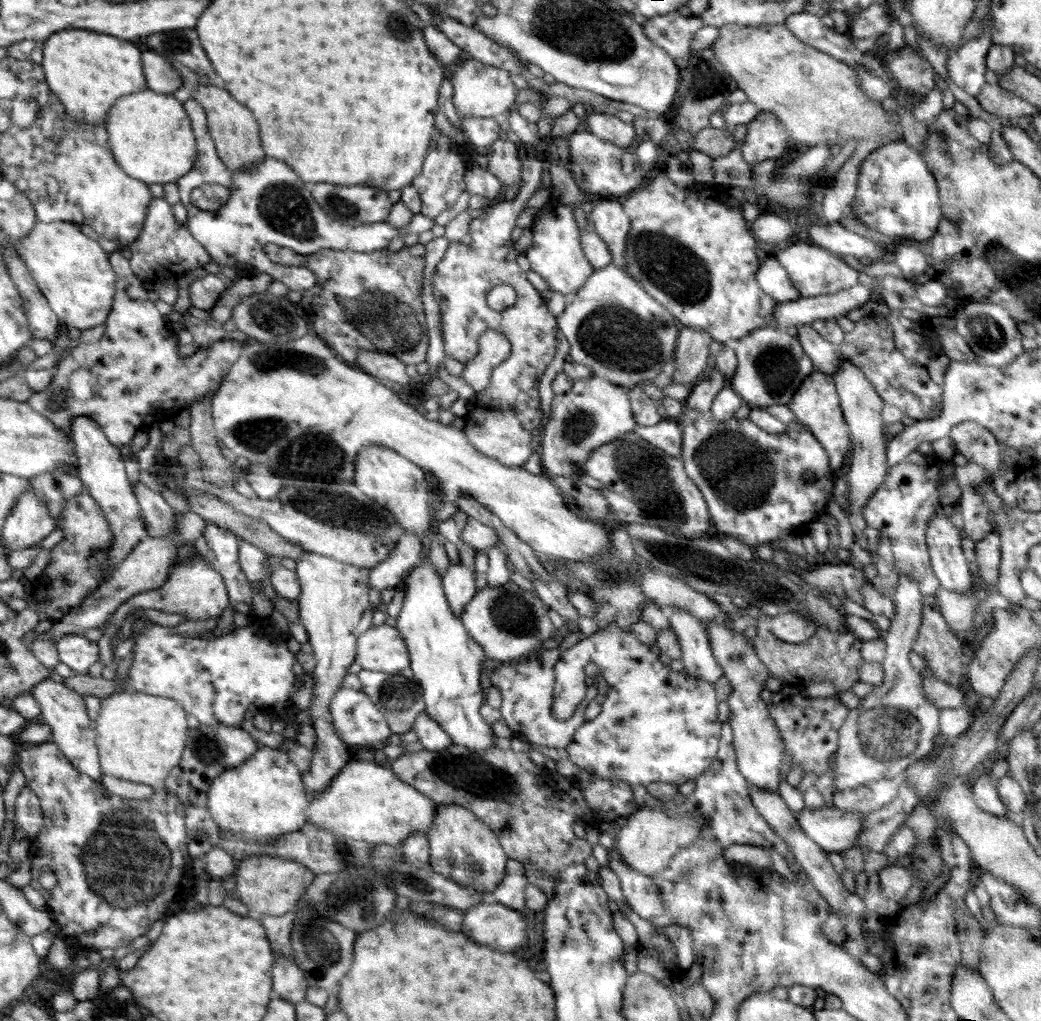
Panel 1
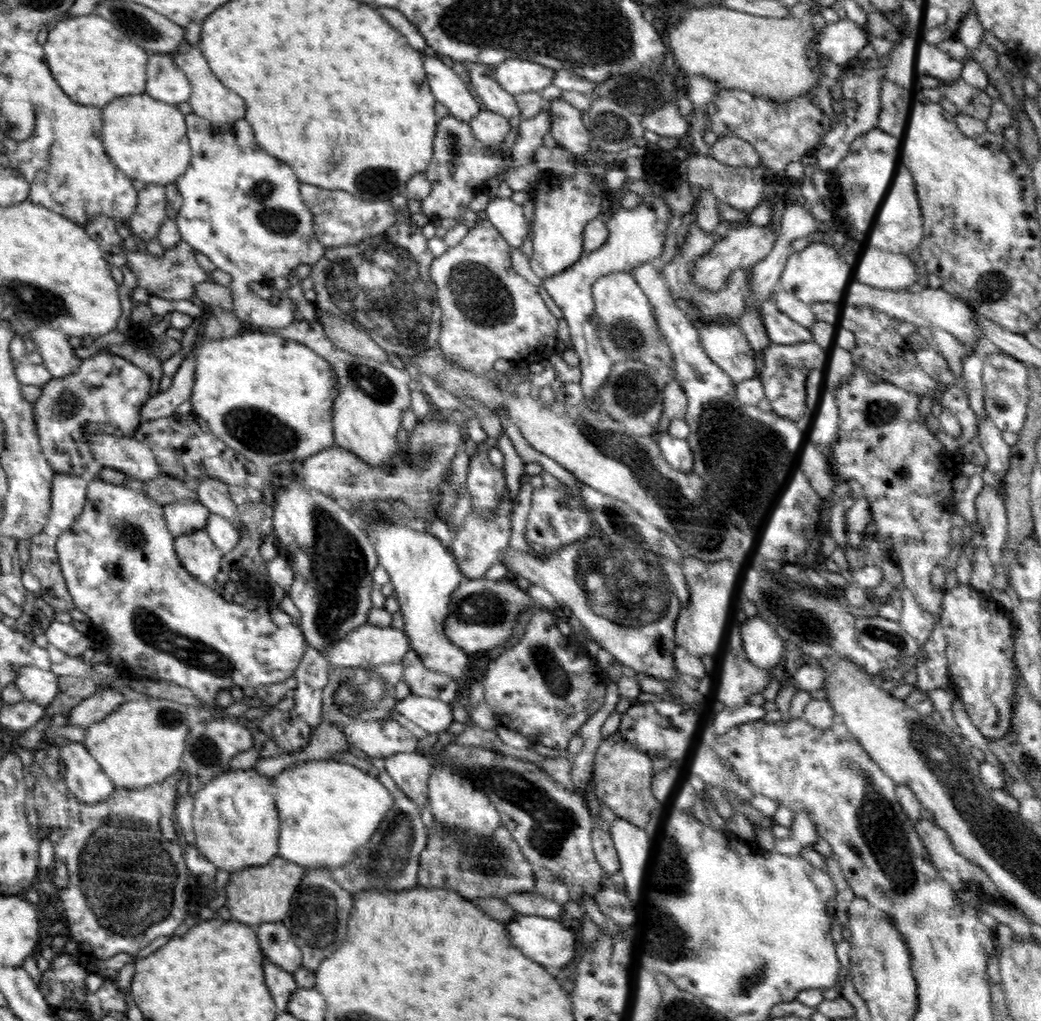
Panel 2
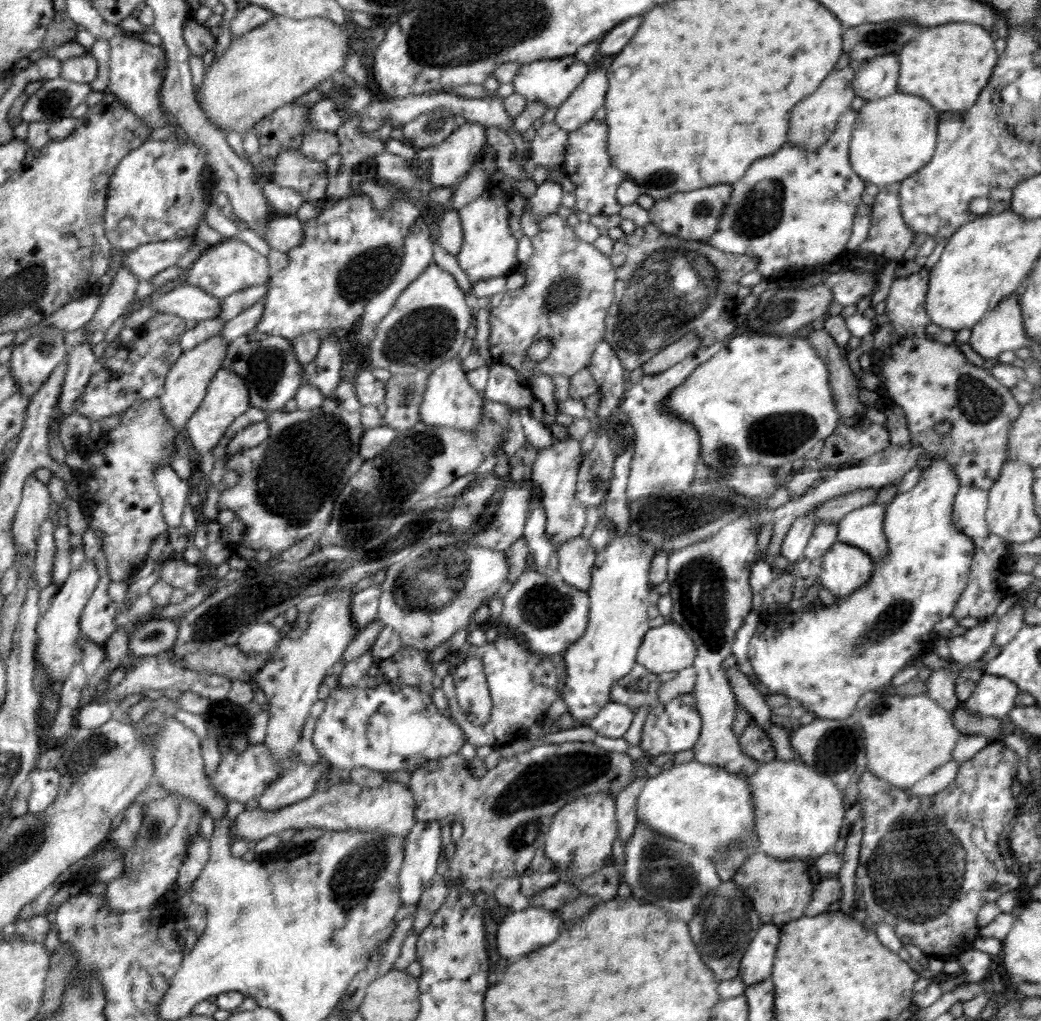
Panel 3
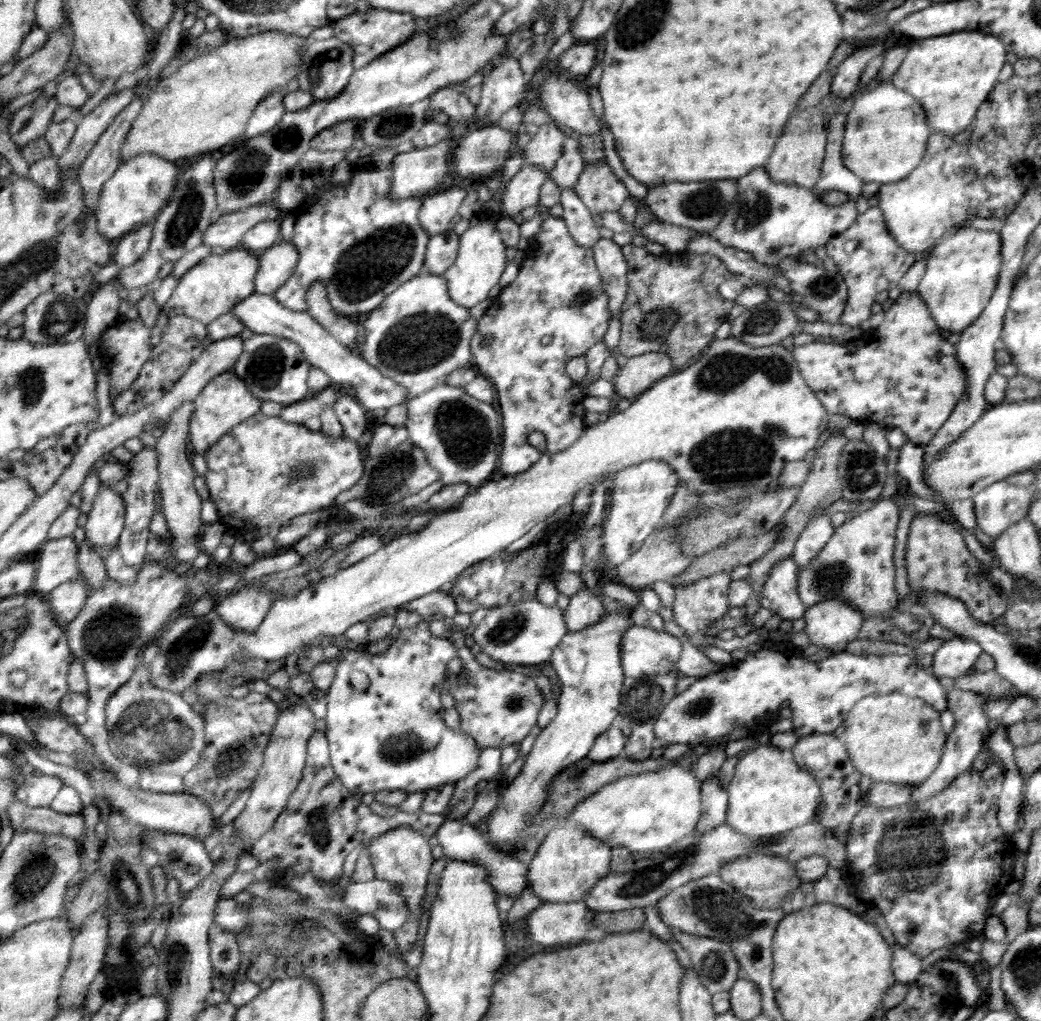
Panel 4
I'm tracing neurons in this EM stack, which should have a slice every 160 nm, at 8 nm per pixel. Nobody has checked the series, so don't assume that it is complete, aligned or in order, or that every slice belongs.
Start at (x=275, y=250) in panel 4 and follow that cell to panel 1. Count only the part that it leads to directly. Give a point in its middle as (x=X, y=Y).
(x=772, y=277)

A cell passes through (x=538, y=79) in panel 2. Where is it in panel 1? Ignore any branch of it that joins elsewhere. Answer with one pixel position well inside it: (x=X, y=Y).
(x=480, y=90)

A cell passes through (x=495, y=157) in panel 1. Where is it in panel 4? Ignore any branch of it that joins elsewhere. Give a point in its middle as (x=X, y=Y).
(x=523, y=190)

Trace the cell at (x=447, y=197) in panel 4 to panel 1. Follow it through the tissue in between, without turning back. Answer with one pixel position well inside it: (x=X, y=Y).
(x=608, y=221)

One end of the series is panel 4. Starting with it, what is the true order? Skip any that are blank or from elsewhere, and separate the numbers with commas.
4, 1, 3, 2

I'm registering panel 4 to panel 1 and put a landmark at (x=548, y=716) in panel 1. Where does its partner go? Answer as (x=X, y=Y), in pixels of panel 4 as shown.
(x=492, y=716)

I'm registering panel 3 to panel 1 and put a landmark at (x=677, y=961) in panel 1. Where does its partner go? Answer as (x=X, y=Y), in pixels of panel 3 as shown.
(x=363, y=961)

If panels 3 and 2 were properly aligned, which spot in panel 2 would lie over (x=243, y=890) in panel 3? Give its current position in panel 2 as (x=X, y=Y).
(x=786, y=887)

